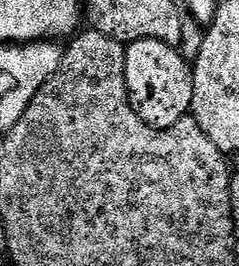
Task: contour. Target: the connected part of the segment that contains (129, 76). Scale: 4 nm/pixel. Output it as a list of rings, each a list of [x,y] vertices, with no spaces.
[[[137,40],[126,43],[127,59],[125,60],[125,80],[127,81],[127,91],[131,97],[133,108],[149,125],[156,130],[168,130],[173,124],[177,124],[182,118],[191,114],[191,101],[193,100],[193,76],[191,75],[193,66],[178,53],[176,47],[170,46],[161,40]]]

